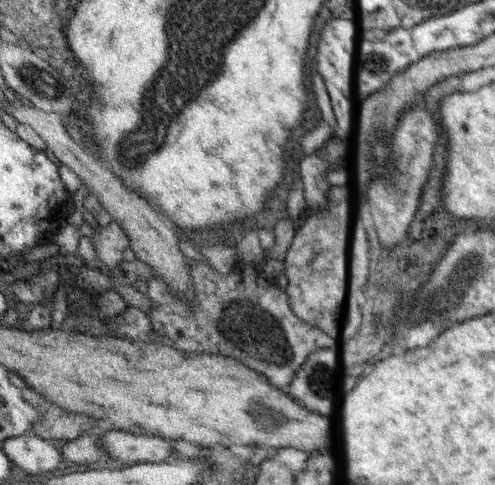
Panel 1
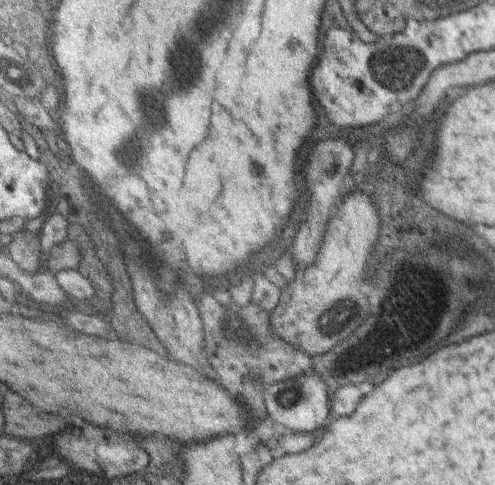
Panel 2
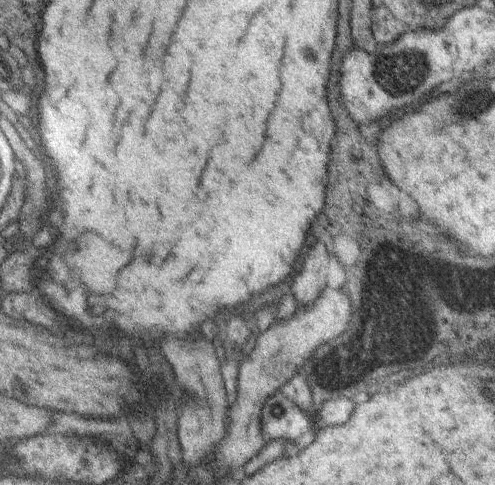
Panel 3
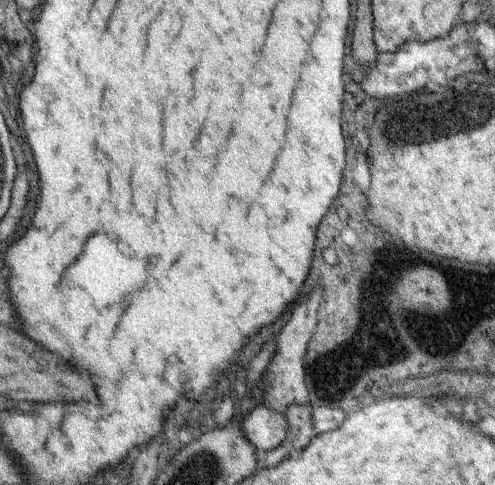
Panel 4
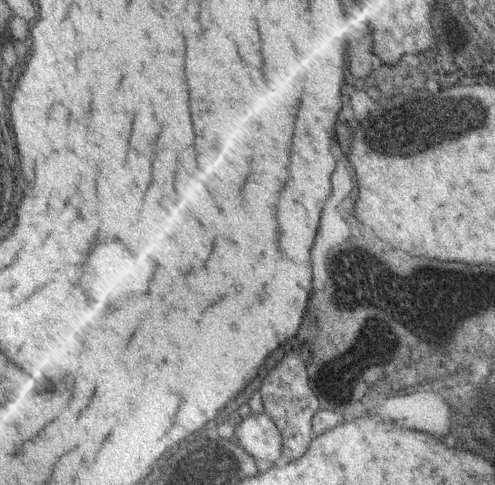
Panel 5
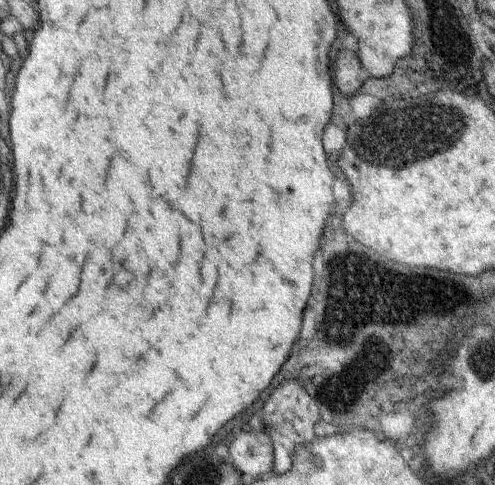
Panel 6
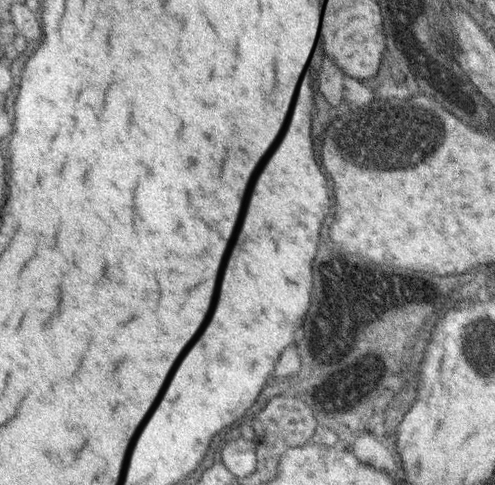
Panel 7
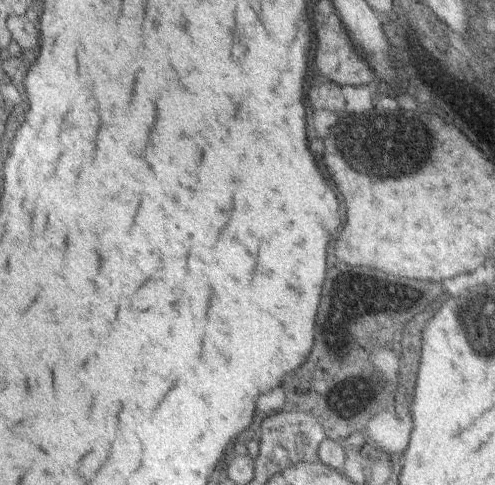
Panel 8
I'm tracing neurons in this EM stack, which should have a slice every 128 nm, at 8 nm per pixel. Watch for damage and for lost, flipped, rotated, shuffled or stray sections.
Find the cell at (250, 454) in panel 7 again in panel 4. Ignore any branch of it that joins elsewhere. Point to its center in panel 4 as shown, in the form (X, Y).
(266, 429)

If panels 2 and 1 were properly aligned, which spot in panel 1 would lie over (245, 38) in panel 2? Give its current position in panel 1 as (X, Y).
(258, 37)

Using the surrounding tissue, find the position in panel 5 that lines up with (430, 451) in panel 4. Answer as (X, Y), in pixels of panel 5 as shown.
(433, 448)

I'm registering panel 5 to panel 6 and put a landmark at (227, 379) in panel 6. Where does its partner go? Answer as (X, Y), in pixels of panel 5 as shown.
(230, 376)

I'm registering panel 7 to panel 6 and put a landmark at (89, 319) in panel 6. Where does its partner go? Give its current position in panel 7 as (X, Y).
(97, 323)

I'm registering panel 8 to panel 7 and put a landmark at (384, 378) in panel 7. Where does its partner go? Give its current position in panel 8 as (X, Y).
(390, 381)

